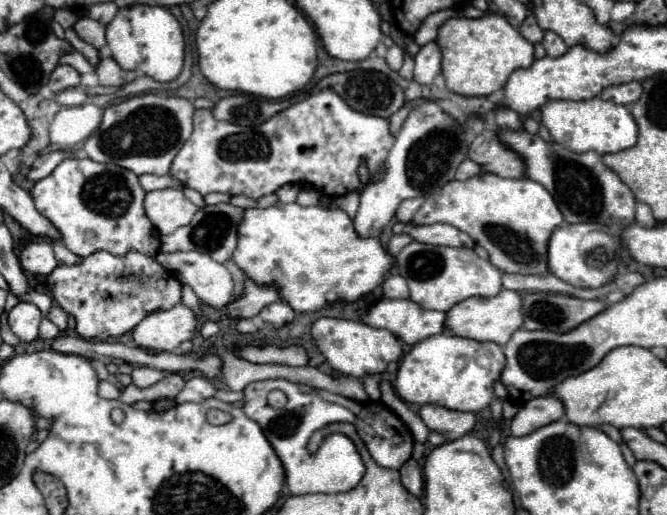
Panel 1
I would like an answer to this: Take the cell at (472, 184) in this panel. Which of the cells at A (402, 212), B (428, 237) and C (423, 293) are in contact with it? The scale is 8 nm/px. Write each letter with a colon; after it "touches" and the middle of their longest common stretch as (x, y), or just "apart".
A: touches (416, 210)
B: touches (450, 225)
C: touches (494, 265)

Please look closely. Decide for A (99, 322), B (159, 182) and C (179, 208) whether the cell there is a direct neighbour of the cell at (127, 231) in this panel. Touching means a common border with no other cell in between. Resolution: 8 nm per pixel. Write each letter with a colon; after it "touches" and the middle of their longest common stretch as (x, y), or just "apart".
A: touches (118, 255)
B: touches (141, 185)
C: touches (148, 216)

